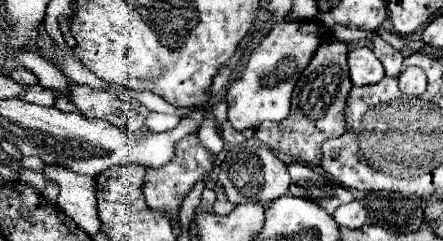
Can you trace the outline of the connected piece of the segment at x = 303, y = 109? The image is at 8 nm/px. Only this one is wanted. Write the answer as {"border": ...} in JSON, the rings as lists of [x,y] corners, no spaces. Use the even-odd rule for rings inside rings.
{"border":[[[336,38],[326,40],[318,52],[314,54],[308,68],[302,72],[294,94],[292,94],[292,110],[290,116],[282,122],[264,122],[256,128],[258,140],[262,140],[272,152],[288,156],[294,162],[302,162],[308,166],[320,164],[320,146],[328,138],[338,138],[346,132],[344,122],[344,104],[348,92],[352,88],[348,76],[348,46]]]}

